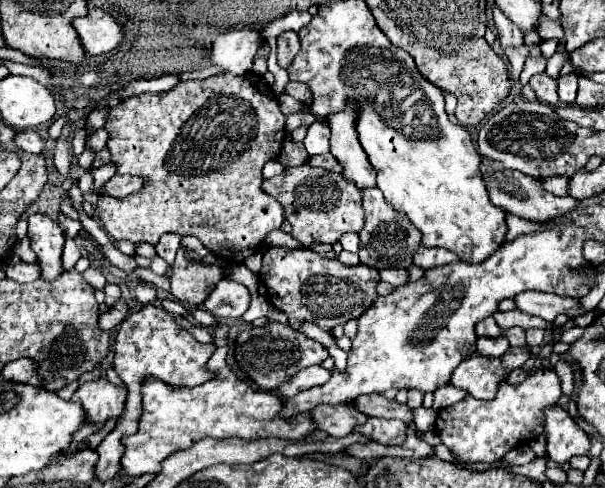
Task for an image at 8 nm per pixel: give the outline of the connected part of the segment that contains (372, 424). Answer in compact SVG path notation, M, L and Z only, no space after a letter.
M367 418L367 422L355 426L353 432L363 434L369 440L375 440L385 446L399 446L405 440L405 422L385 420L385 418Z

